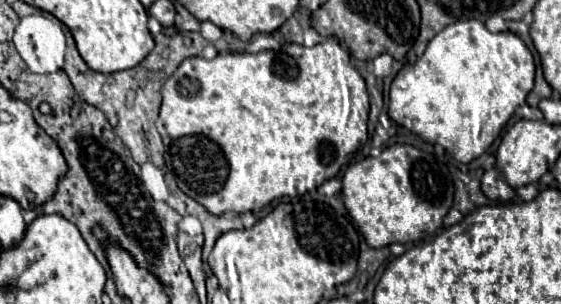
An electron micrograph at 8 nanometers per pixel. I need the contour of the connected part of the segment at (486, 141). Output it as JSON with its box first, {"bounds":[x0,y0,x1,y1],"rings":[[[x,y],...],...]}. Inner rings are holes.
{"bounds":[389,20,533,164],"rings":[[[461,20],[457,24],[449,24],[449,28],[443,28],[427,44],[425,54],[413,66],[397,72],[389,90],[389,118],[419,134],[425,142],[441,144],[455,160],[467,164],[493,144],[507,120],[513,116],[515,108],[525,104],[525,98],[533,88],[533,78],[533,56],[517,34],[493,34],[479,20]]]}

